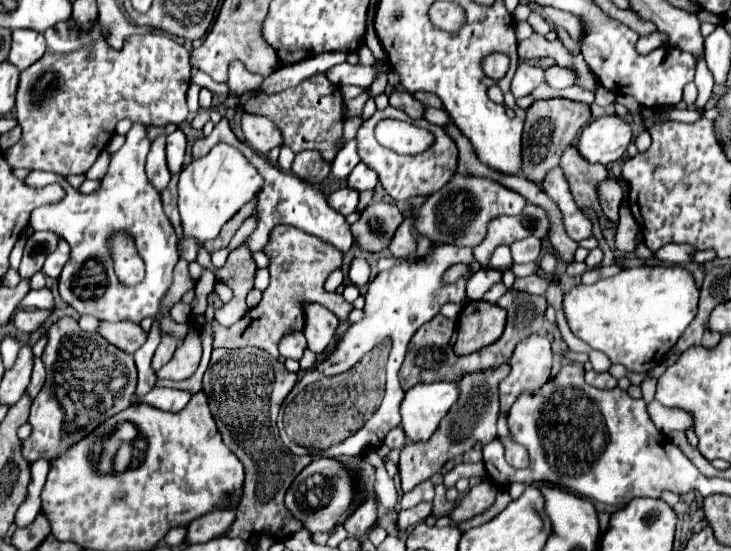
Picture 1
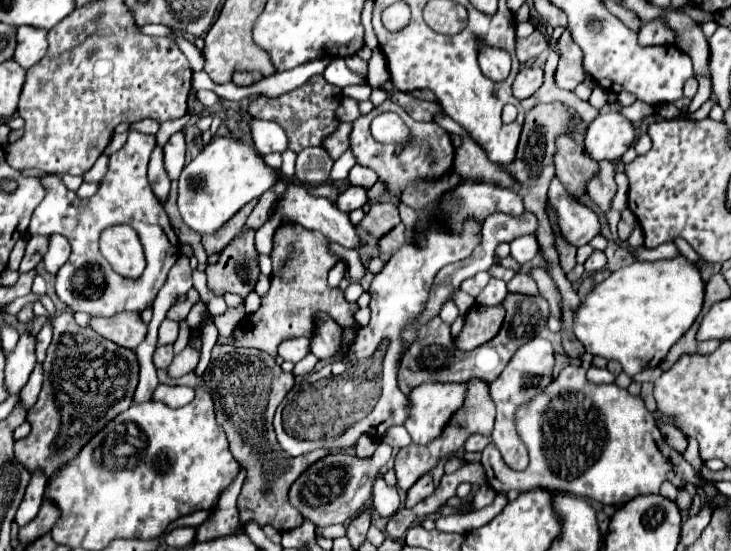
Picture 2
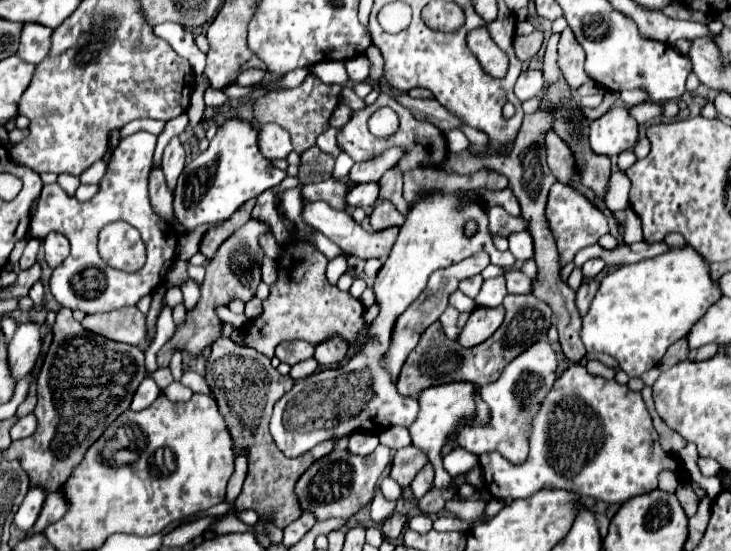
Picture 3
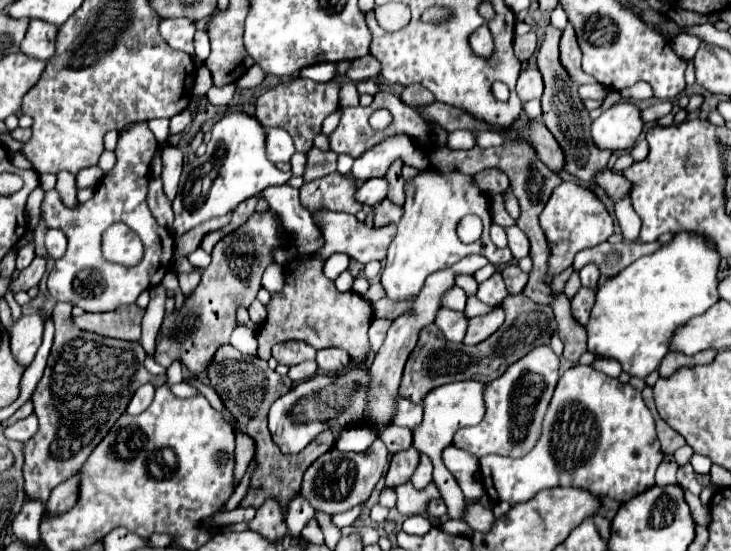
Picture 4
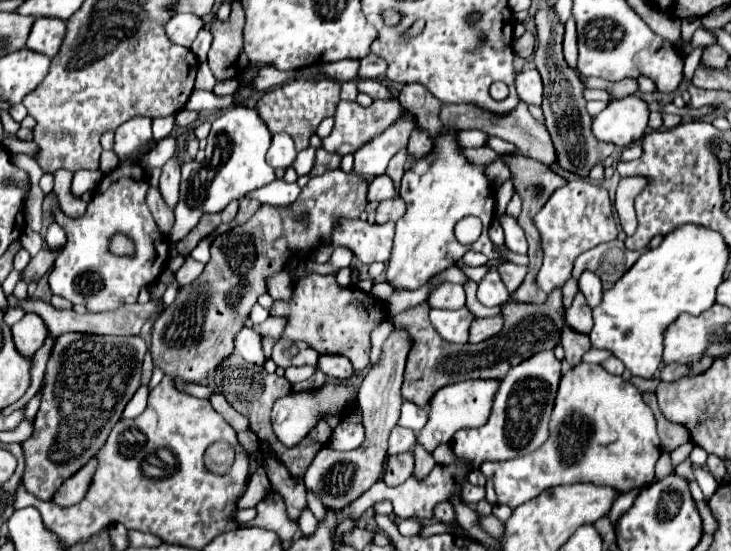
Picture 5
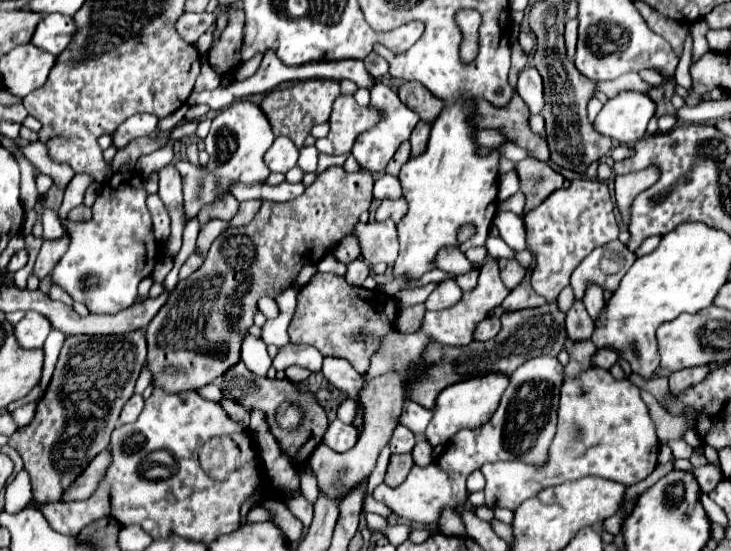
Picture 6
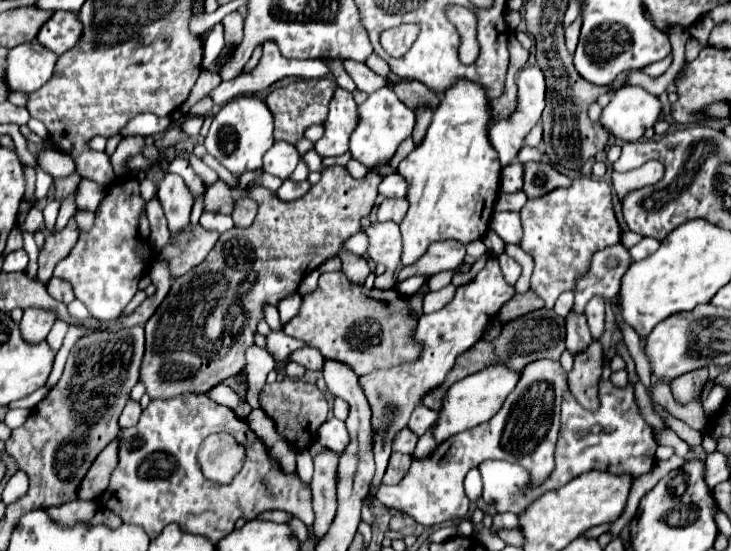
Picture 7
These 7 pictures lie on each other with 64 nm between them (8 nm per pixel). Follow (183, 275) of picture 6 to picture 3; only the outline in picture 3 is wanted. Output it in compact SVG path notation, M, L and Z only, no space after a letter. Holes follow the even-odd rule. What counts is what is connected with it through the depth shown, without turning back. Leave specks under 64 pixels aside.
M188 280L188 282L184 282L182 294L184 294L184 308L188 312L188 308L194 308L198 304L198 300L200 300L200 288L196 286L194 280Z

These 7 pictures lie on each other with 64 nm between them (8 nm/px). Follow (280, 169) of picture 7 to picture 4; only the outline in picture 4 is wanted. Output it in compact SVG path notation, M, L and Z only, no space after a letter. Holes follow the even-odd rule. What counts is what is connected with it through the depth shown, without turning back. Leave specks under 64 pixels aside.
M266 128L266 156L270 162L288 162L294 154L292 138L284 128Z

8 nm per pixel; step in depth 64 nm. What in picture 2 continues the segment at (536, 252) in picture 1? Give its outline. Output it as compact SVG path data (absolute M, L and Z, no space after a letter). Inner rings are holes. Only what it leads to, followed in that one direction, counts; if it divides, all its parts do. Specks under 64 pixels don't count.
M520 236L518 240L510 242L510 252L518 264L526 264L540 252L540 246L536 236Z

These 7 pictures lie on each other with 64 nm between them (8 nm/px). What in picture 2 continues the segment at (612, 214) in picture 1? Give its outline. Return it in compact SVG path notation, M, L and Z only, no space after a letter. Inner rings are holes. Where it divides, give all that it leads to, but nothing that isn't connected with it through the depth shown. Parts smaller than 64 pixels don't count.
M600 162L600 172L596 178L592 178L588 182L588 196L592 198L592 202L604 212L610 212L610 204L612 198L616 194L616 182L614 182L614 166L610 162Z

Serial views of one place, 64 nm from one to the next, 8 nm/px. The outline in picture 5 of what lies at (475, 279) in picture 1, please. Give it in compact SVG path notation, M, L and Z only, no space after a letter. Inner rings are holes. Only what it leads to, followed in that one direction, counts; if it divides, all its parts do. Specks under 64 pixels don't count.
M452 266L452 268L444 270L444 272L440 272L438 276L444 278L446 282L454 282L454 284L462 284L462 286L468 282L468 276L466 276L460 268L456 268L456 266Z

